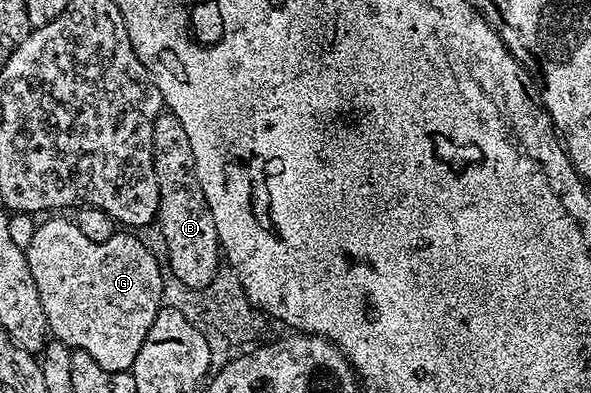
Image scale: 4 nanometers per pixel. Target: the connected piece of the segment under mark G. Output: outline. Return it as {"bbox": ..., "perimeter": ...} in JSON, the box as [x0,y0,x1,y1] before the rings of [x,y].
{"bbox":[25,217,165,371],"perimeter":[[[63,217],[48,218],[51,219],[48,223],[40,222],[33,233],[33,241],[25,249],[29,273],[33,273],[50,334],[69,348],[89,353],[101,369],[130,371],[137,349],[141,349],[145,333],[149,333],[149,325],[153,325],[165,299],[164,268],[161,263],[159,268],[154,253],[141,240],[134,239],[131,236],[134,234],[111,235],[104,243],[94,243],[77,224],[59,218]]]}

